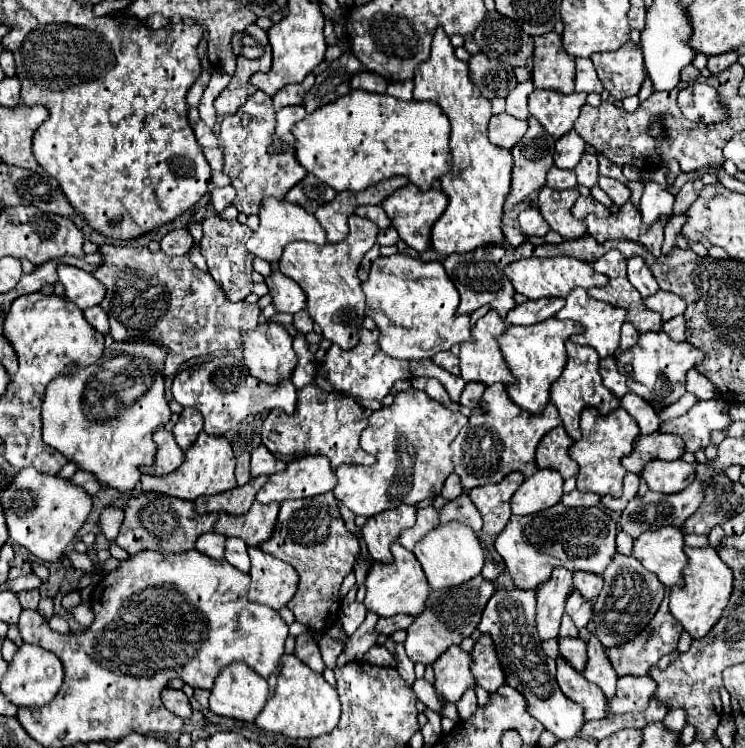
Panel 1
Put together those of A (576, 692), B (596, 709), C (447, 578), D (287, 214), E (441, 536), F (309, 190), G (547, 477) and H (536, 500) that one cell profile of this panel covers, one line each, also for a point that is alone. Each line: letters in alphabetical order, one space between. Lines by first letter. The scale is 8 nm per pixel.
A B
C E
D
F
G H

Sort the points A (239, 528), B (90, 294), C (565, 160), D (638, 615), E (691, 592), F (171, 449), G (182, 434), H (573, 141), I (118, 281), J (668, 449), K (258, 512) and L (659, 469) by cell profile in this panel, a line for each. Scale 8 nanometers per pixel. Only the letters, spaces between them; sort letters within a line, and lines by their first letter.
A K
B
C H
D
E
F
G
I
J
L

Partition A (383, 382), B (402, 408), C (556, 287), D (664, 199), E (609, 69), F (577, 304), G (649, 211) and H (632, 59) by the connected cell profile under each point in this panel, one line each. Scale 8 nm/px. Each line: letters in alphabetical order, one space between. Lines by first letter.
A
B
C
D G
E H
F

